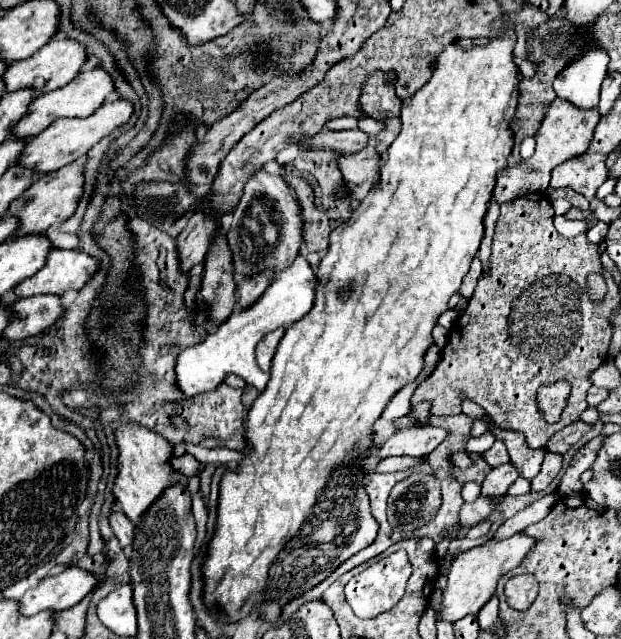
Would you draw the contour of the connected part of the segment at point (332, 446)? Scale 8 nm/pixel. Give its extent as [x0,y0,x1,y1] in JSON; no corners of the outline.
[203,16,519,622]

